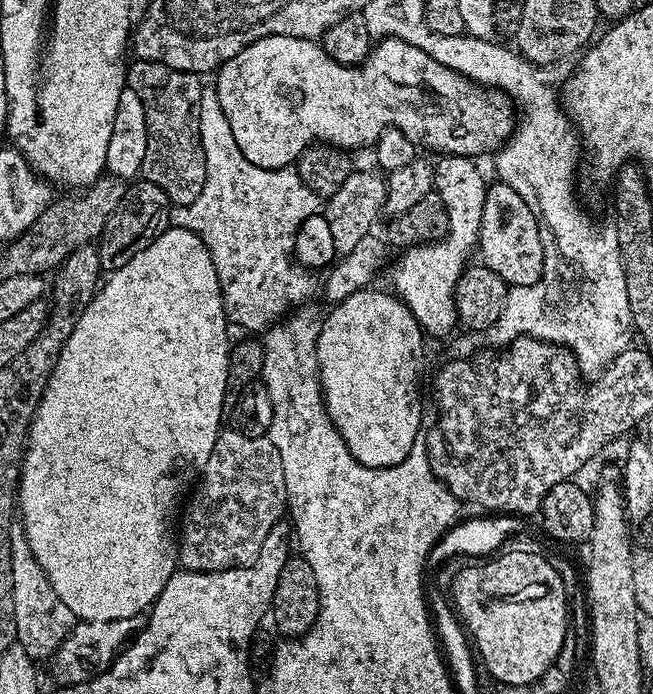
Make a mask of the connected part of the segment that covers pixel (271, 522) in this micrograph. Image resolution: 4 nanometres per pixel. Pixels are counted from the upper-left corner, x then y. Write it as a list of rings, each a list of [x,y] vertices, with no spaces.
[[[231,430],[221,431],[214,442],[214,450],[210,450],[210,458],[194,485],[178,528],[179,567],[185,572],[221,572],[253,564],[262,550],[262,542],[266,542],[266,534],[270,534],[270,530],[281,523],[283,516],[280,515],[285,515],[287,502],[282,458],[274,442],[267,435],[247,436]]]

